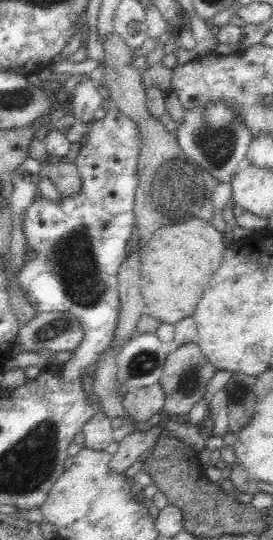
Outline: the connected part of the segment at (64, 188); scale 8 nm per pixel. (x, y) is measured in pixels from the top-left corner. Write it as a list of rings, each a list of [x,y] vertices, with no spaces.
[[[60,157],[58,161],[50,160],[44,164],[42,176],[50,178],[56,189],[68,197],[76,195],[82,189],[77,165],[75,162],[68,161],[66,157]]]

